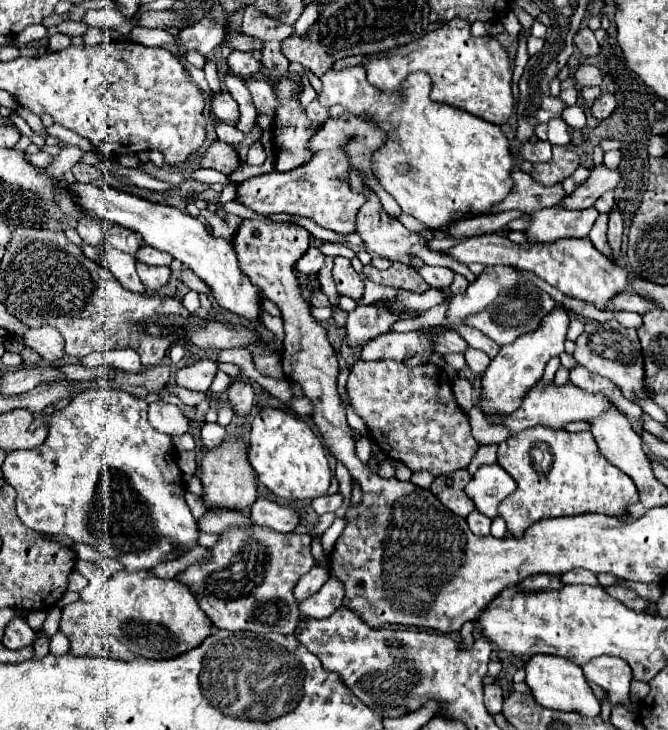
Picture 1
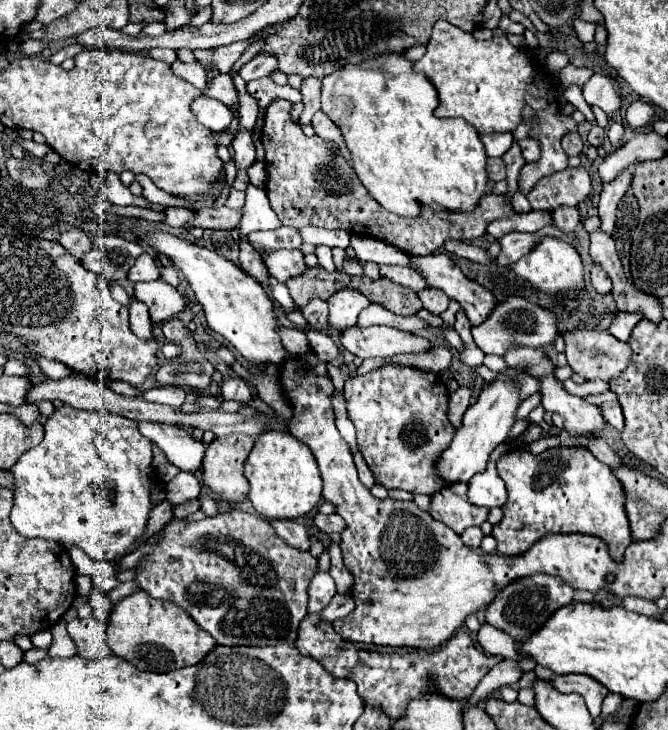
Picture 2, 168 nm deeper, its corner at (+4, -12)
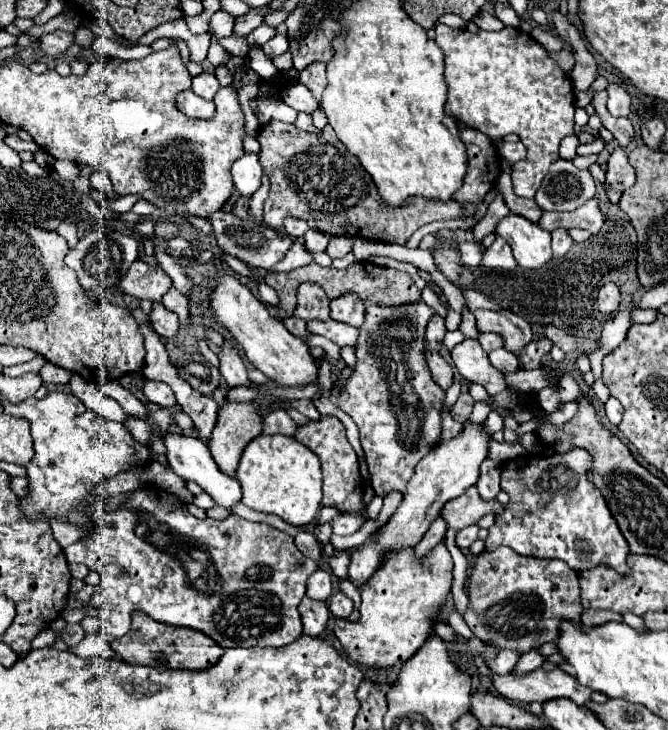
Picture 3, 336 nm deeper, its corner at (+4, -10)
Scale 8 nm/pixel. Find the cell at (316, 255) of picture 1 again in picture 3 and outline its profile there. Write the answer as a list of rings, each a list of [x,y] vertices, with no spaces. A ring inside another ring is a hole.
[[[218,210],[218,212],[210,214],[210,222],[214,226],[214,236],[218,240],[218,246],[226,254],[230,254],[246,264],[252,264],[252,266],[262,266],[262,268],[270,270],[286,256],[286,252],[292,246],[292,238],[286,238],[286,234],[282,234],[282,230],[268,230],[262,222],[254,222],[250,218],[238,218],[230,212]]]

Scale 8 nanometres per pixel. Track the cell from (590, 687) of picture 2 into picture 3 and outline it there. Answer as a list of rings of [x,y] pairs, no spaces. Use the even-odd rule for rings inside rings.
[[[554,668],[550,672],[534,670],[528,676],[492,676],[496,690],[518,702],[546,702],[552,698],[570,698],[578,704],[588,704],[592,700],[592,690],[582,686],[574,676]]]

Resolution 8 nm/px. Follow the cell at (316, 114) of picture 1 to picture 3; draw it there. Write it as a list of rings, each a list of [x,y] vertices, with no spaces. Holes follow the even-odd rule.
[[[314,64],[314,66],[308,66],[306,70],[300,72],[300,84],[304,84],[312,96],[320,102],[322,98],[322,92],[326,88],[326,64]]]

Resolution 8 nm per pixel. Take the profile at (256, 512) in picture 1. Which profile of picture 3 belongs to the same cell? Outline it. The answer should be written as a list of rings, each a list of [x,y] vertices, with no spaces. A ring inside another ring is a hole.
[[[298,532],[296,534],[296,546],[302,554],[306,554],[314,560],[320,560],[320,556],[322,556],[322,548],[320,548],[316,536],[310,534],[310,532]]]

